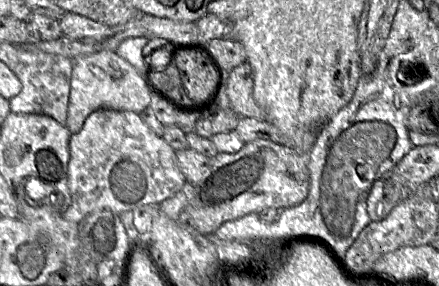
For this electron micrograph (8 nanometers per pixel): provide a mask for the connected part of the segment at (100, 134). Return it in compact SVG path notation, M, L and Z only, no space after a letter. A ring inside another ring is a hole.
M98 109L85 120L80 132L72 134L69 140L70 160L68 163L68 185L71 203L62 217L79 223L93 211L109 210L120 214L137 207L160 204L177 192L186 189L186 179L181 172L176 151L162 136L156 135L140 118L130 111Z

